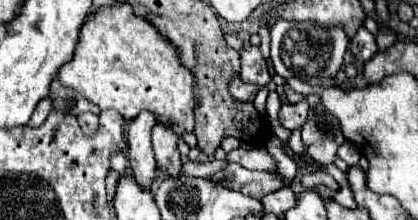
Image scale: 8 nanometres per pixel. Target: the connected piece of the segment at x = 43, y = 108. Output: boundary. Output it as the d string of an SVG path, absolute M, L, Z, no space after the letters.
M46 97L46 99L42 99L42 101L36 105L34 115L32 115L32 119L30 119L30 127L42 125L42 123L46 121L46 117L48 117L50 111L52 111L52 101Z

